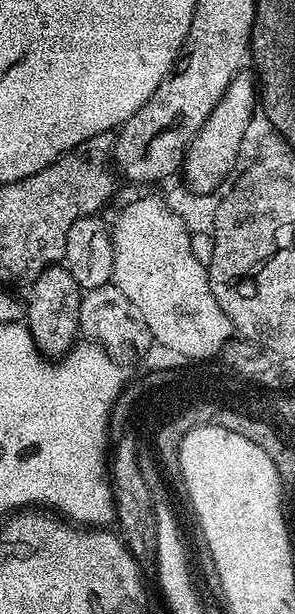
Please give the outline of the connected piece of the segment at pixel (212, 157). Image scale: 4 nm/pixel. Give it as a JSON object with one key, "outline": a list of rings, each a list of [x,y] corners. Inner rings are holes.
{"outline":[[[241,74],[230,82],[226,94],[214,106],[210,118],[202,126],[202,130],[193,138],[191,146],[184,158],[183,171],[188,171],[187,188],[198,195],[210,195],[225,183],[229,173],[228,165],[236,154],[236,147],[242,143],[241,133],[251,114],[254,113],[258,102],[258,92],[251,75]]]}

